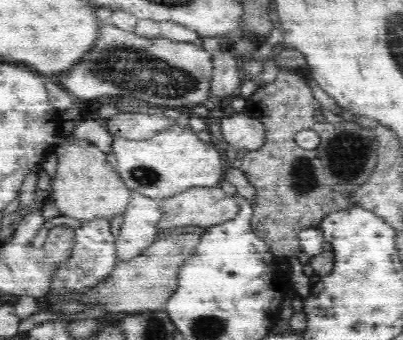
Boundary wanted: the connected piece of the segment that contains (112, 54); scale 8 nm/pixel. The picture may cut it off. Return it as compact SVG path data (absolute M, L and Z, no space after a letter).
M108 20L99 21L93 47L73 67L59 75L59 85L76 99L122 97L149 107L178 108L211 103L211 56L201 45L178 42L163 36L143 37L121 29Z

